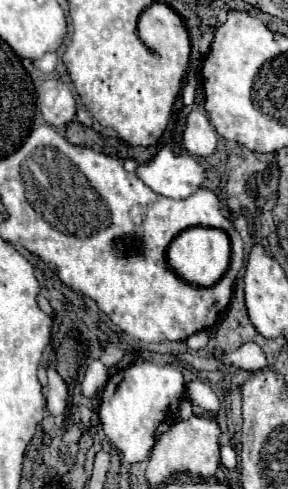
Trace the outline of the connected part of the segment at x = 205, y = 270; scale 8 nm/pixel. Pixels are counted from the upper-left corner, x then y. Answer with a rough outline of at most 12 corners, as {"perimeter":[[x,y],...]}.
{"perimeter":[[188,228],[168,248],[170,268],[190,284],[216,284],[230,240]]}

